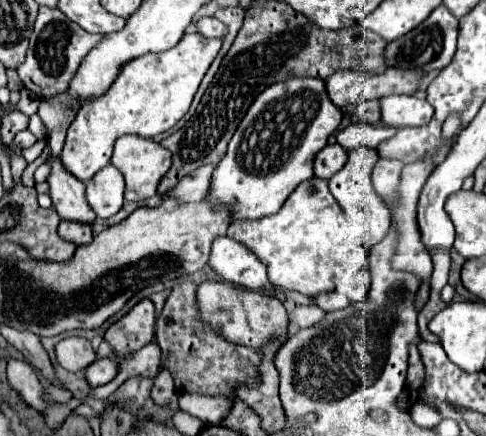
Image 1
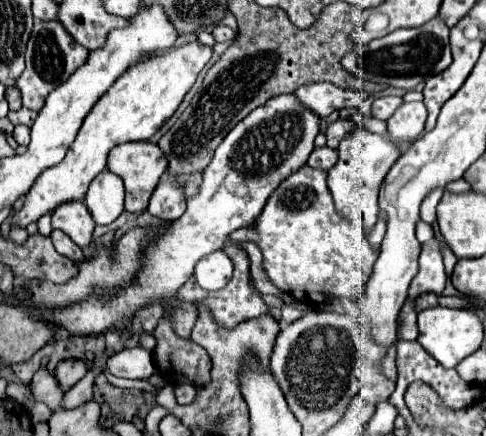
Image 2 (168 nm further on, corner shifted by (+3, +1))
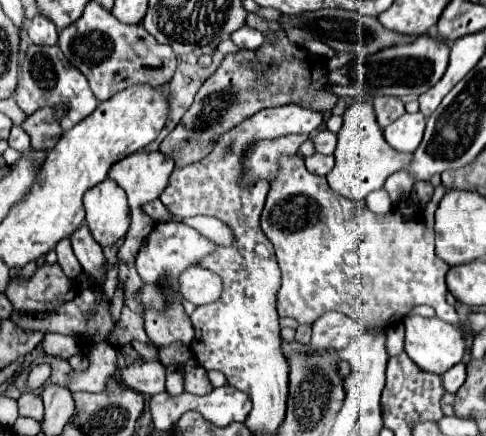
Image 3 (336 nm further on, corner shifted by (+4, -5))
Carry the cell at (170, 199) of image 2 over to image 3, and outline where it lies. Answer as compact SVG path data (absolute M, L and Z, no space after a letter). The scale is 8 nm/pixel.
M154 200L154 202L148 202L144 206L144 212L154 220L154 222L172 222L172 214L164 208L164 204L160 200Z

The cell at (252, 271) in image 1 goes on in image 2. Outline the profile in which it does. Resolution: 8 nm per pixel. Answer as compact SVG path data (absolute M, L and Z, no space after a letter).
M223 250L201 258L195 266L195 280L207 292L221 290L233 276L233 262Z

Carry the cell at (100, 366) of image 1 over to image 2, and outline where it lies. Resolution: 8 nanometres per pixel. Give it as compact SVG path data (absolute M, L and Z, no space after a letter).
M127 348L113 354L107 360L107 370L119 378L133 378L133 380L147 380L151 378L157 368L153 364L153 354L145 348Z

